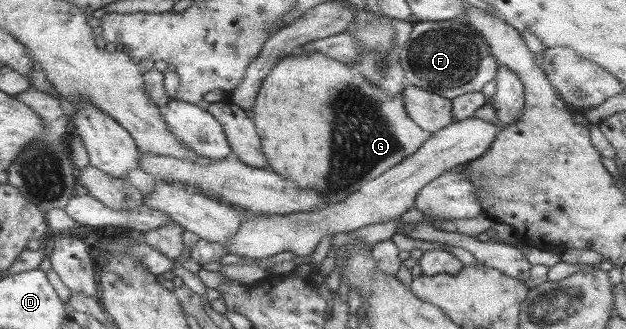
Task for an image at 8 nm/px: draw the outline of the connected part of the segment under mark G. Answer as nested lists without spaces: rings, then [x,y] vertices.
[[[319,51],[292,53],[278,60],[263,79],[252,110],[268,169],[301,189],[319,192],[328,205],[345,201],[369,180],[375,180],[389,168],[411,157],[432,135],[411,120],[404,107],[402,93],[388,95],[350,65]]]

